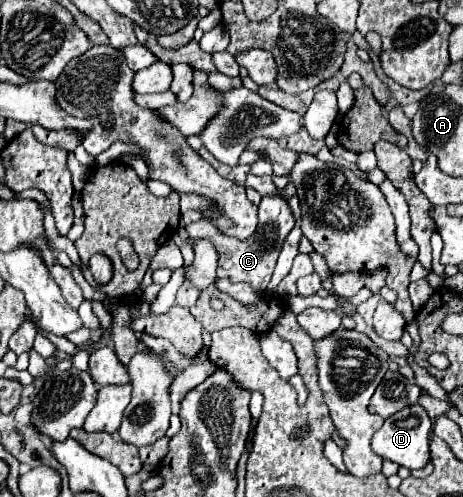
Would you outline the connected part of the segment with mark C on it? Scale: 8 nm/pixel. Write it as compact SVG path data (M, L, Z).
M263 196L259 204L259 224L255 234L249 240L237 240L221 234L219 230L211 230L205 234L207 240L213 242L219 254L217 265L217 278L229 278L231 282L249 282L255 290L265 290L273 268L277 264L277 256L281 252L283 240L293 230L295 218L287 206L287 202L279 196Z

